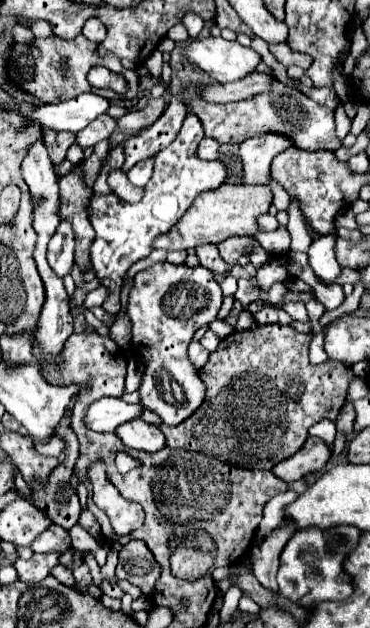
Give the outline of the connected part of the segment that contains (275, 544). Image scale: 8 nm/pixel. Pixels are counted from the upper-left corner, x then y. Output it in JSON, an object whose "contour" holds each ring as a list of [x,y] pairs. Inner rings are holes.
{"contour":[[[276,529],[266,537],[266,541],[258,543],[256,549],[250,551],[250,561],[252,561],[252,571],[260,585],[272,593],[278,593],[276,585],[276,571],[278,571],[278,557],[290,537],[290,529]]]}

